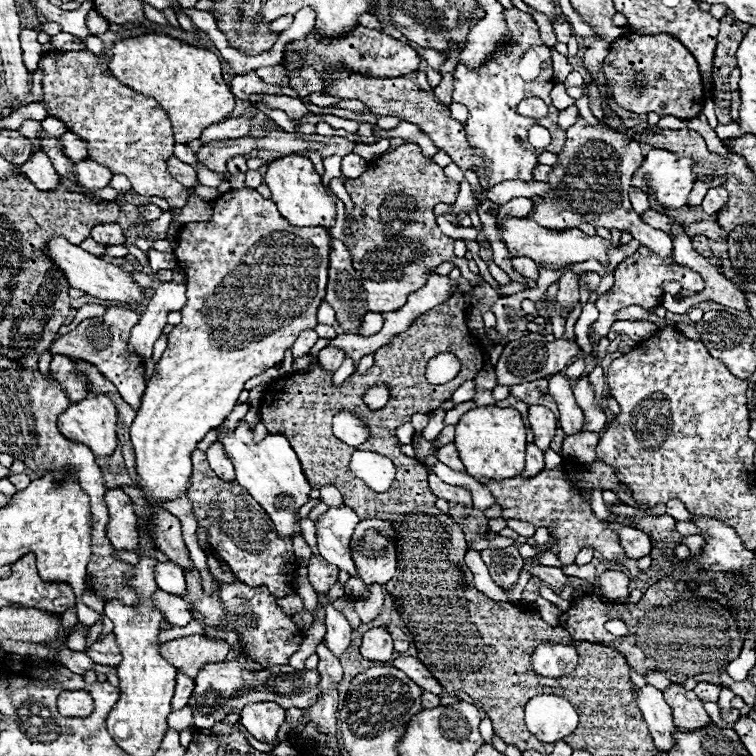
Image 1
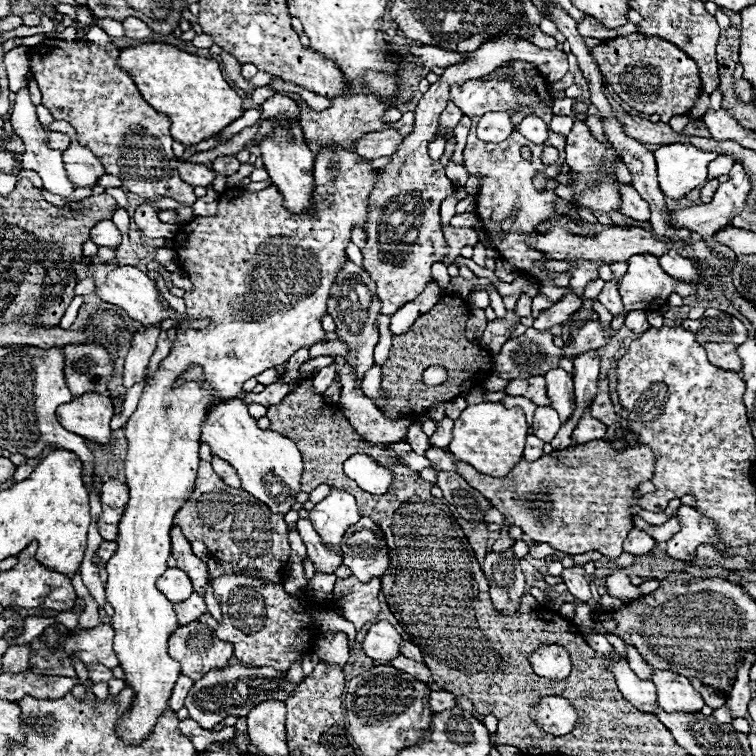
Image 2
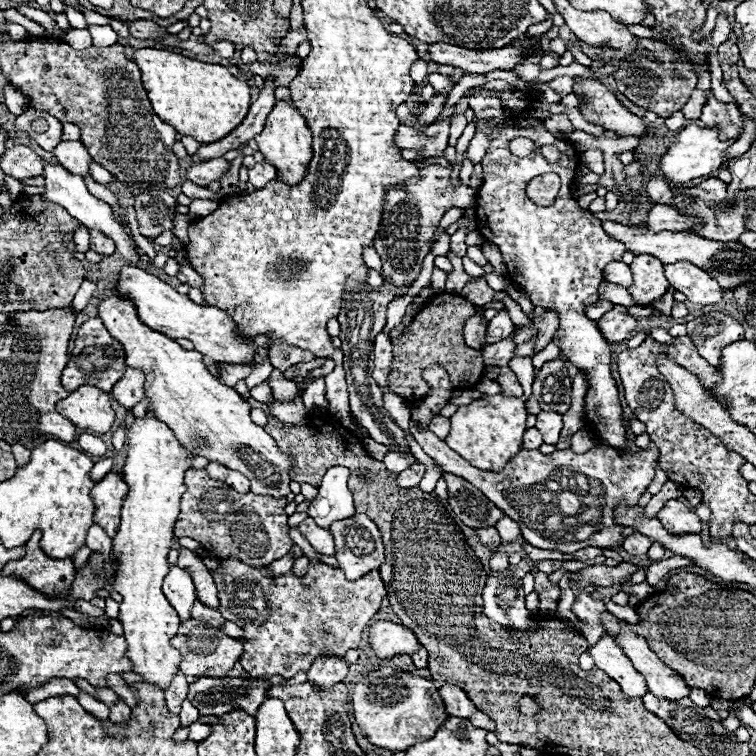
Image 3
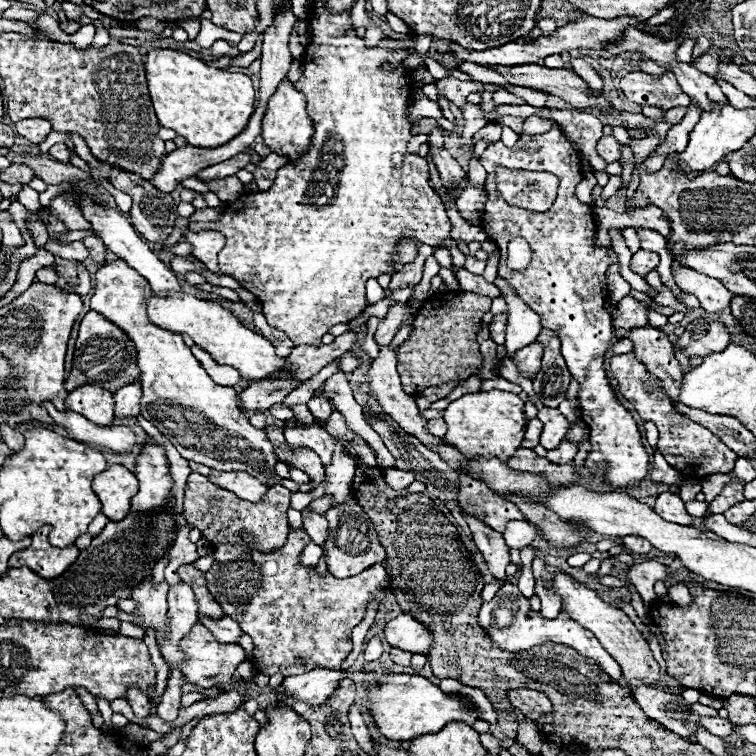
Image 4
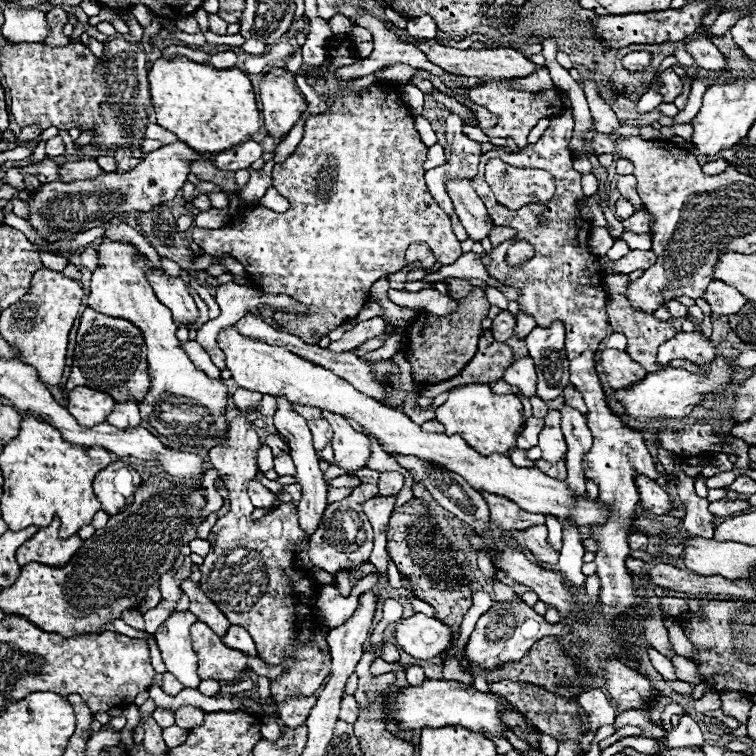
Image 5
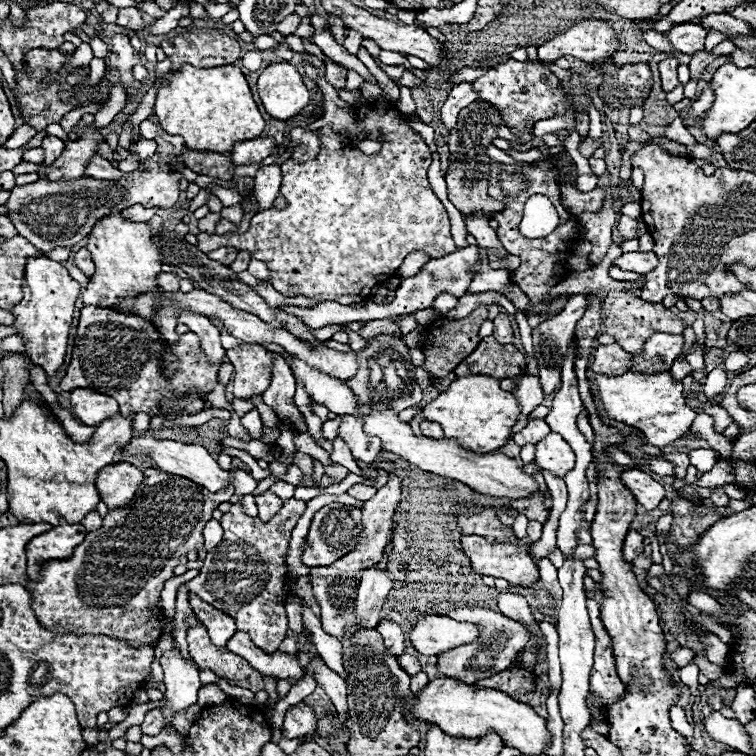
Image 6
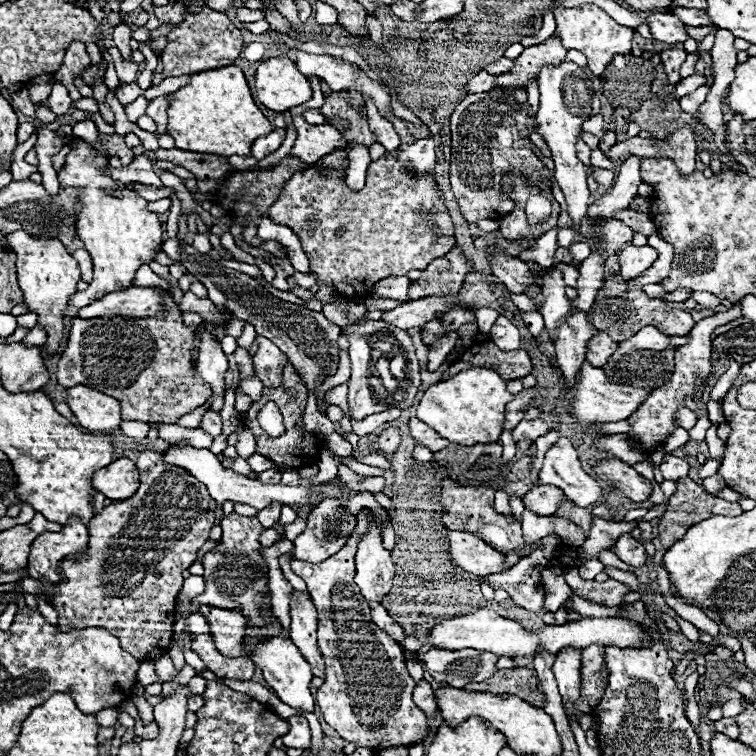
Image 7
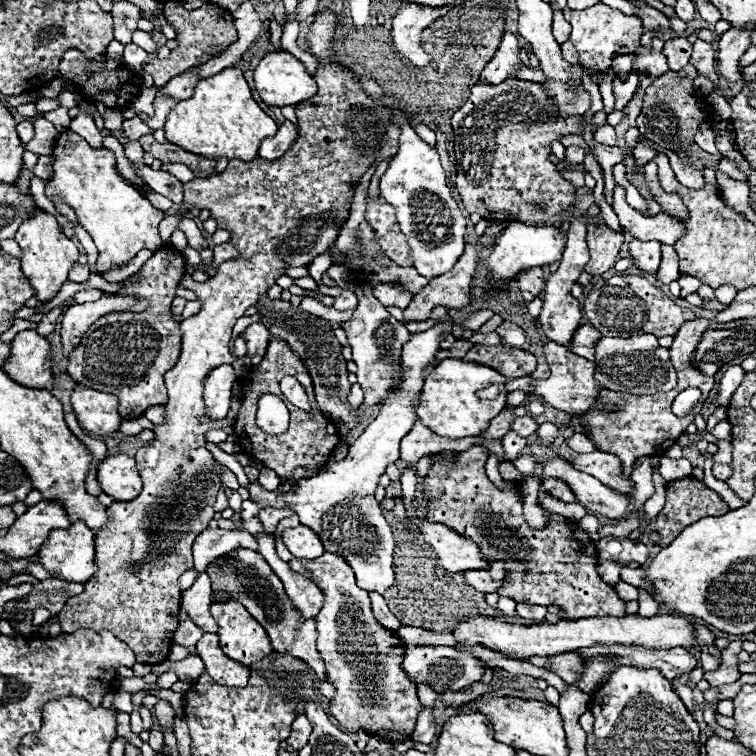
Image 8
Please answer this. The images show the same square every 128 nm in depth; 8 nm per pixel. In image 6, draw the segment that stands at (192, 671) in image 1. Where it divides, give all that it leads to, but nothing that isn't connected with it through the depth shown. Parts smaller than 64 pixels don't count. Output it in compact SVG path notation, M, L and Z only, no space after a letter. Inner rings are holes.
M202 624L188 630L188 650L198 668L208 668L226 680L244 680L254 672L254 668L244 658L238 658L236 654L230 654L230 650L214 646Z

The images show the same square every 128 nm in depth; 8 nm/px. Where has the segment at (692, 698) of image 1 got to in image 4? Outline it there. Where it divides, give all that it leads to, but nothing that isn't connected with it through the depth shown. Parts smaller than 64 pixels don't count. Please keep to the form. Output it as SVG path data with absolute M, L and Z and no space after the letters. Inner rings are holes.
M556 570L552 574L550 590L556 592L562 598L562 610L566 612L566 616L572 618L572 620L576 620L580 626L586 626L590 632L594 632L594 636L608 650L608 654L616 658L616 662L622 666L622 676L626 680L634 680L636 678L636 680L642 680L642 684L662 682L660 680L660 666L652 658L652 652L648 648L648 642L636 630L636 626L630 620L630 616L626 616L622 610L606 604L594 590L590 590L584 584L576 582L574 578L570 578L562 570Z

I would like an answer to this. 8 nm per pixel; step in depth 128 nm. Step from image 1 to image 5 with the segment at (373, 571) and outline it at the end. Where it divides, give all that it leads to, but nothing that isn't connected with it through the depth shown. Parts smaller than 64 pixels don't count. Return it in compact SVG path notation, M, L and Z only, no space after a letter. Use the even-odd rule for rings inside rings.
M360 484L342 502L328 504L328 508L324 510L320 526L316 528L314 536L310 536L308 558L310 558L310 562L316 568L334 574L338 570L346 570L346 568L358 566L360 562L366 562L366 558L372 552L372 540L374 540L374 536L372 536L370 522L366 518L364 510L362 510L362 504L366 500L374 498L374 496L378 496L378 486L376 484Z

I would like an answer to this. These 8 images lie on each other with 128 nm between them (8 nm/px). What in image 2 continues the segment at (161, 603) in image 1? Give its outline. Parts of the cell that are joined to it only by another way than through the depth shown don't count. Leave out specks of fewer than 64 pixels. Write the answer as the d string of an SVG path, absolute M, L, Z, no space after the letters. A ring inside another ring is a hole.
M192 594L186 602L180 602L180 604L174 604L174 610L178 614L178 622L180 624L188 624L188 622L194 622L198 620L200 616L208 614L208 608L204 604L204 598L200 594Z

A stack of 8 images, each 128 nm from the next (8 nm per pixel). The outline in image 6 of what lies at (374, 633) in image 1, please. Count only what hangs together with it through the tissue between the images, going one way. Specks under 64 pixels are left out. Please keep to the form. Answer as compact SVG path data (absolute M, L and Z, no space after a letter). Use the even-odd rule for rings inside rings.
M426 616L416 622L410 632L412 646L424 656L436 656L478 638L480 626L472 622L456 622L450 616Z

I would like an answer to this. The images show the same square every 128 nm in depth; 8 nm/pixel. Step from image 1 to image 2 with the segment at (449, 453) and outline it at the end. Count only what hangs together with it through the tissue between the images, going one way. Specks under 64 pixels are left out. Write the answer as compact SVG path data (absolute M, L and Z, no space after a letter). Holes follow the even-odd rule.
M432 446L426 452L426 458L432 462L432 466L434 466L436 472L440 472L440 470L456 470L452 458L448 456L448 448L434 448Z

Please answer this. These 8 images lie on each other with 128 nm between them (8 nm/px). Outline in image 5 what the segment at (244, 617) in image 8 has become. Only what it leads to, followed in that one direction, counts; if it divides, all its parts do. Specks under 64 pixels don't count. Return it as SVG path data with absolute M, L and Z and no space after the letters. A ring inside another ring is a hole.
M190 578L182 582L182 590L184 594L190 598L190 612L204 624L208 624L218 636L226 634L226 628L230 628L228 618L218 610L218 606L214 606L214 602L210 602L206 598L206 594L202 590L198 590L198 584L192 582Z

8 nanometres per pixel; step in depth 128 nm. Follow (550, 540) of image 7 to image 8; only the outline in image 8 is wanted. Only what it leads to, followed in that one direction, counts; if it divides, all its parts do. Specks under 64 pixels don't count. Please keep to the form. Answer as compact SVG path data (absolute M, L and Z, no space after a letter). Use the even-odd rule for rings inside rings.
M466 570L466 572L464 572L464 578L466 578L466 582L468 582L472 588L476 588L476 590L480 590L480 592L496 592L496 590L502 586L502 582L490 580L488 570ZM518 604L518 614L526 620L534 620L534 624L546 622L546 606L528 606L528 604Z

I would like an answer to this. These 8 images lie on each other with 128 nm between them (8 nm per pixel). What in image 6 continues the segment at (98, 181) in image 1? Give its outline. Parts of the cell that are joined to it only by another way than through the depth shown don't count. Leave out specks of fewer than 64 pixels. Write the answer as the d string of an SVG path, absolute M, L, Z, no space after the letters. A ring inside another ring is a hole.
M46 136L42 140L42 148L44 148L44 166L50 166L64 150L64 142L56 136Z

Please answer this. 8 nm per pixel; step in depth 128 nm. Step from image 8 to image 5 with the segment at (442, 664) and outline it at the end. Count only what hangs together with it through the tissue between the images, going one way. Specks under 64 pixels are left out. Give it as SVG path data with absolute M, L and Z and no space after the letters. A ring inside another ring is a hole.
M494 602L492 608L478 618L476 628L466 646L466 660L472 666L472 672L470 672L472 686L482 692L488 692L486 674L490 670L496 670L496 668L504 666L506 662L518 662L530 650L530 646L544 636L562 636L564 638L568 634L572 634L570 626L548 624L542 616L538 616L524 602L506 602L506 604Z

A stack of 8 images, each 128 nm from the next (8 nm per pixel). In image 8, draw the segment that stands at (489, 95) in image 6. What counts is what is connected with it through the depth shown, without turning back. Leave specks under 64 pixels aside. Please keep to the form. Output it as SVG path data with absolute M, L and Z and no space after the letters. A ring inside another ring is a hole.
M554 8L554 22L552 22L552 34L558 44L566 42L570 38L570 24L564 20L564 14L560 8Z

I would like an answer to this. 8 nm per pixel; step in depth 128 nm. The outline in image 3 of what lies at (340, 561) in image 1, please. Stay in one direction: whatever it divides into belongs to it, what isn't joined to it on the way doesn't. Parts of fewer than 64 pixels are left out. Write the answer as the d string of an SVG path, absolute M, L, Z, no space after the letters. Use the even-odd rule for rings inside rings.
M332 466L330 470L326 470L318 488L318 496L312 500L308 508L308 516L312 516L318 526L330 528L332 522L350 518L354 514L348 478L350 472L344 466Z

